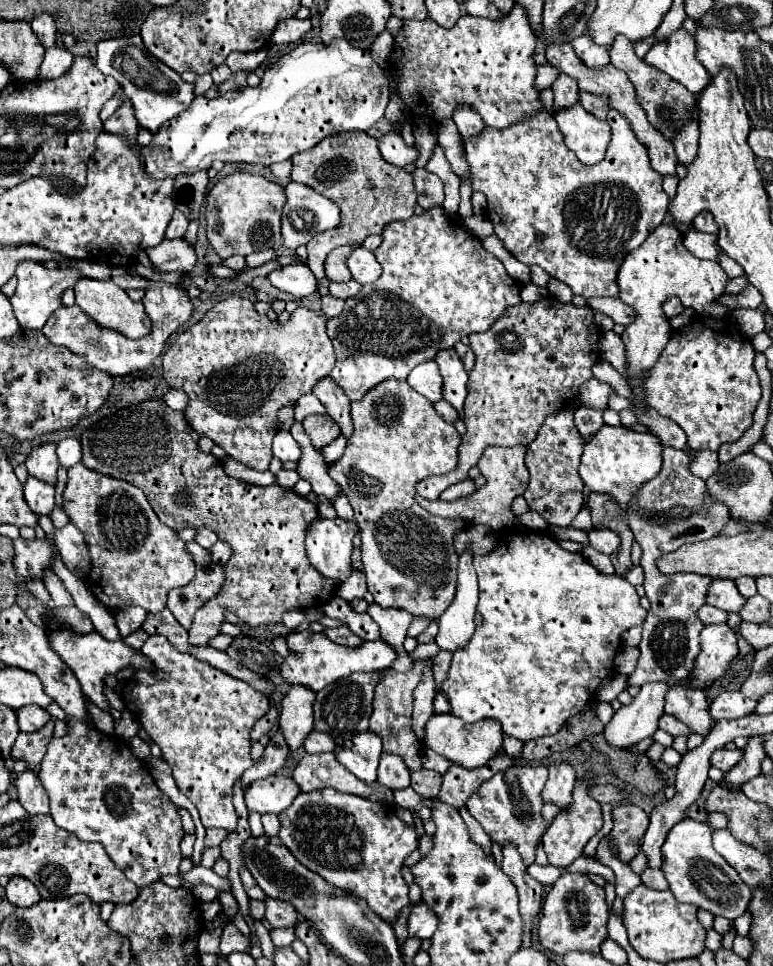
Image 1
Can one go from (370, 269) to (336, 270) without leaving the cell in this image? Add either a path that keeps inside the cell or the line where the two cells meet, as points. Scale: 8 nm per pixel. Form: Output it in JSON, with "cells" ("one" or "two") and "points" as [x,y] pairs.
{"cells":"two","points":[[352,279],[352,274],[349,270],[347,260],[356,247]]}

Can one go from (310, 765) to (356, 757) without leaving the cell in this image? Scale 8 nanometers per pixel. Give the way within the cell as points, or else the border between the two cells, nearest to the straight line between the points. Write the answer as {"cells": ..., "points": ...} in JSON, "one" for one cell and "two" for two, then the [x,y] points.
{"cells":"two","points":[[334,752],[337,760],[359,780],[368,783],[377,781]]}

